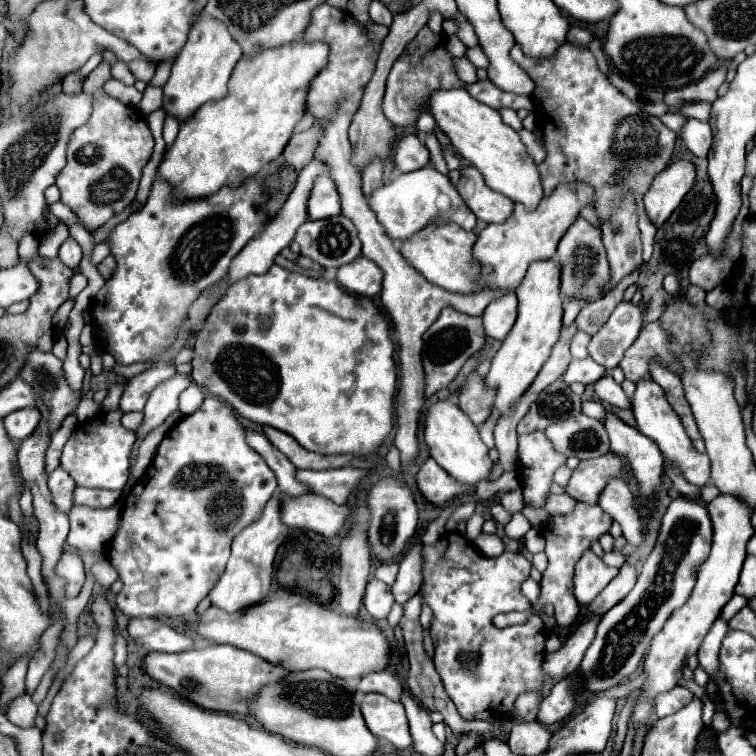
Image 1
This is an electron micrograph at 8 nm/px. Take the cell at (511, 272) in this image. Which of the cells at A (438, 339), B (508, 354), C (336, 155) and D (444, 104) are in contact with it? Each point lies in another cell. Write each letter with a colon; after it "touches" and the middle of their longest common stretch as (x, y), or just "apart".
A: apart
B: touches (528, 268)
C: touches (495, 289)
D: touches (525, 205)

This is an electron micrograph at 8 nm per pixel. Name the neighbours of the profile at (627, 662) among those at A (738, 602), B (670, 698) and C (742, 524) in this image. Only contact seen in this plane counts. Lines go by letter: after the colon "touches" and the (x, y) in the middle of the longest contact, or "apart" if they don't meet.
A: apart
B: apart
C: touches (692, 588)

